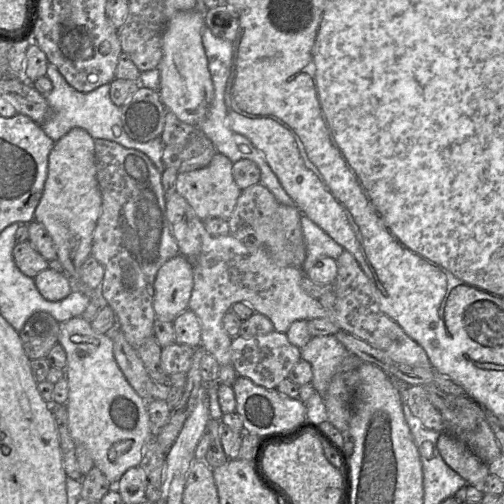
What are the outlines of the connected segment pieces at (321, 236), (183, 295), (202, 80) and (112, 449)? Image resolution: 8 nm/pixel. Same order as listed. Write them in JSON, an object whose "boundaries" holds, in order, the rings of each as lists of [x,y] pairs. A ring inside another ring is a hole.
{"boundaries":[[[[301,216],[301,227],[306,245],[306,258],[301,267],[308,272],[320,258],[332,258],[336,261],[344,249],[307,216]]],[[[181,254],[167,260],[154,281],[153,307],[156,319],[173,322],[188,309],[194,285],[193,269]]],[[[196,9],[176,12],[168,21],[163,34],[163,56],[157,67],[160,72],[159,94],[162,103],[179,120],[194,126],[208,117],[214,97],[213,83],[201,38],[204,26],[204,14]]],[[[81,316],[73,317],[60,326],[58,338],[67,357],[65,377],[69,385],[69,397],[65,404],[69,418],[70,434],[76,445],[84,445],[89,451],[94,466],[116,485],[124,473],[139,466],[146,452],[146,443],[153,437],[147,401],[140,397],[119,368],[113,353],[113,342],[107,334],[95,331],[91,323]]]]}

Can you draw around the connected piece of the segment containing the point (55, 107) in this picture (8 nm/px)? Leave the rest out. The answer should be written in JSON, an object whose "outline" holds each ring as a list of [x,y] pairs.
{"outline":[[[49,62],[46,76],[51,80],[53,87],[51,92],[46,95],[50,108],[49,116],[40,127],[49,138],[57,142],[72,128],[79,127],[86,130],[94,139],[110,140],[126,148],[143,152],[153,162],[157,170],[161,174],[163,173],[166,167],[162,161],[163,144],[161,135],[148,142],[137,142],[128,136],[123,127],[121,108],[116,106],[110,98],[110,83],[104,84],[91,92],[81,93],[71,87],[58,69]]]}

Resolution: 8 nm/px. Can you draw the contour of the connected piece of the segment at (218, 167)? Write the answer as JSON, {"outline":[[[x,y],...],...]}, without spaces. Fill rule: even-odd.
{"outline":[[[217,152],[206,167],[178,173],[176,192],[186,199],[201,220],[209,218],[228,220],[232,215],[242,191],[234,181],[232,166],[233,162],[227,156]]]}

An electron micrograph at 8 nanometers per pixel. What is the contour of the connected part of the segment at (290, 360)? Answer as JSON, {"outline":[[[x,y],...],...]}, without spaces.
{"outline":[[[277,331],[250,337],[236,336],[232,340],[231,347],[232,365],[237,374],[267,389],[276,389],[302,359],[300,348],[291,344],[285,333]]]}

